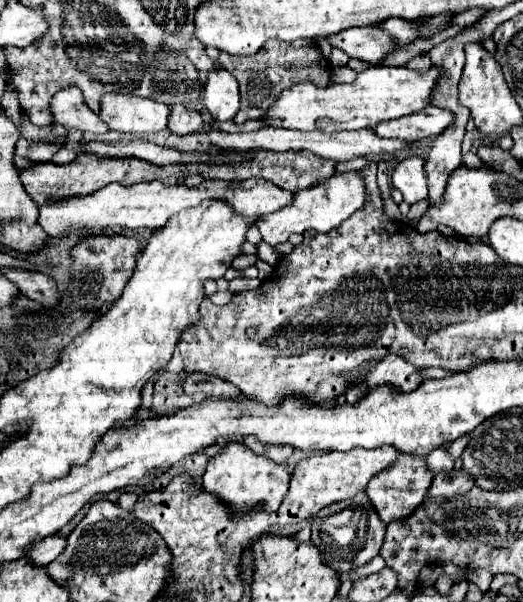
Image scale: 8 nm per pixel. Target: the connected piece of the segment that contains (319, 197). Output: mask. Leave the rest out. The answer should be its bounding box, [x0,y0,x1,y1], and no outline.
[256,170,366,246]

